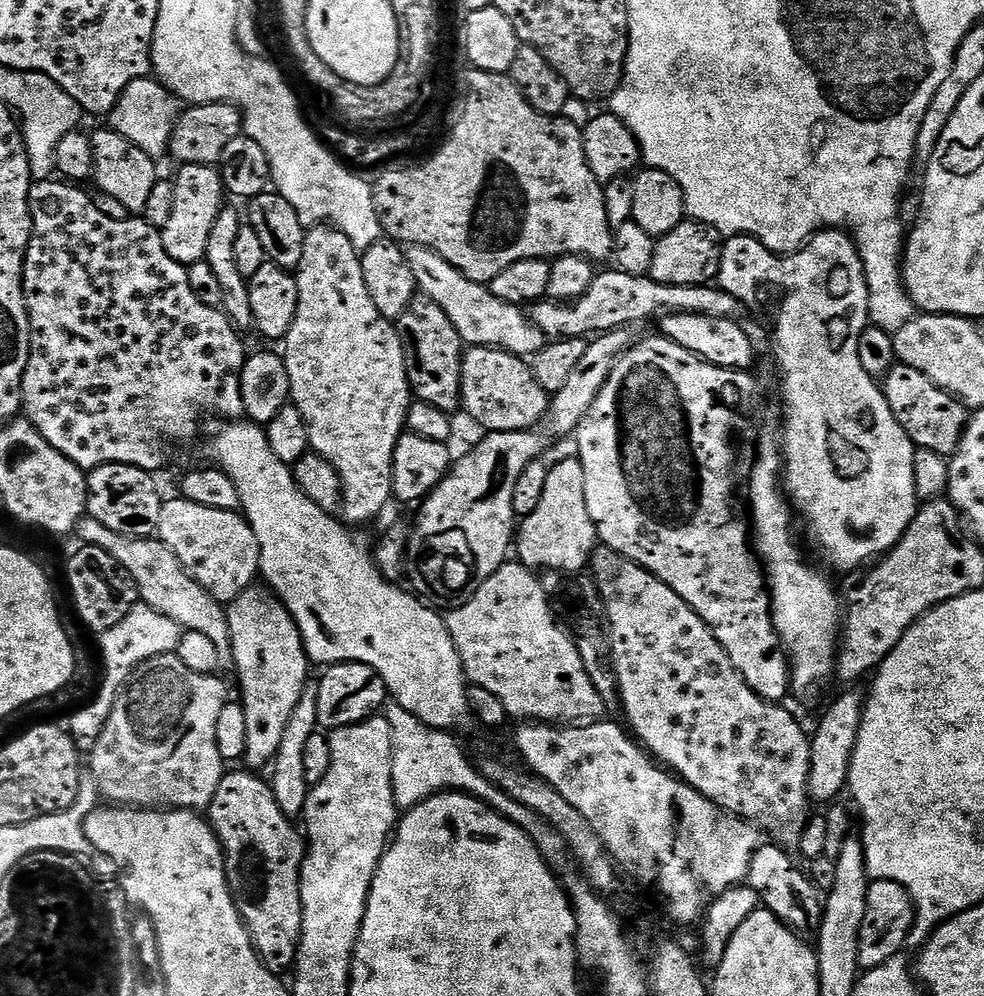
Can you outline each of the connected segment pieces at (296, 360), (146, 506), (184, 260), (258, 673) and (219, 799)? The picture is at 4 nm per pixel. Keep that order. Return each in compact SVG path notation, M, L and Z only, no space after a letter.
M318 224L307 229L302 262L294 272L298 286L298 310L282 341L284 365L290 378L290 403L306 422L309 449L330 462L330 466L338 472L344 487L342 516L349 525L370 523L387 506L388 500L393 499L394 446L398 446L400 437L405 435L408 407L414 399L406 378L400 336L393 321L378 314L374 302L370 302L360 258L361 253L356 251L350 238L332 225Z
M107 464L91 469L86 479L86 512L91 519L102 522L102 526L106 526L106 530L114 530L114 534L133 536L135 540L146 540L159 533L164 500L160 496L160 488L156 485L157 477L153 473L129 464Z
M186 164L174 176L174 210L170 210L170 222L162 229L160 237L166 254L182 265L198 264L204 260L206 242L221 208L226 204L224 183L219 171L211 164Z
M264 586L248 588L227 605L234 673L240 679L240 696L246 714L246 750L243 763L249 769L267 769L282 746L282 734L308 680L310 661L304 653L294 618L275 592Z
M252 770L244 772L229 771L220 780L212 804L206 809L207 819L212 831L222 845L224 854L224 873L228 879L228 888L236 903L238 914L244 920L246 930L252 939L252 945L260 955L260 961L271 972L284 974L296 962L296 951L300 945L302 930L302 902L300 901L300 868L304 865L305 841L296 833L293 821L278 806L272 793L272 785L267 779L259 780Z

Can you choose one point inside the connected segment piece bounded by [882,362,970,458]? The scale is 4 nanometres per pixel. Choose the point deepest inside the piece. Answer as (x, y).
(934, 420)

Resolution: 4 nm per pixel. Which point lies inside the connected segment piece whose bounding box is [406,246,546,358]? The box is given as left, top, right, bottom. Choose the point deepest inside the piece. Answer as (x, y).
(483, 321)

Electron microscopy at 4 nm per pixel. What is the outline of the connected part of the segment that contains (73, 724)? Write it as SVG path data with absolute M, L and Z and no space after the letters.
M138 602L110 630L106 630L100 637L100 652L104 655L104 681L100 684L100 693L96 701L89 708L80 708L72 716L72 721L66 724L67 731L76 743L81 753L90 754L110 718L110 710L116 704L116 698L124 691L126 685L133 679L134 673L140 665L147 660L153 660L155 656L173 655L180 641L182 629L179 624L158 614L149 604Z

